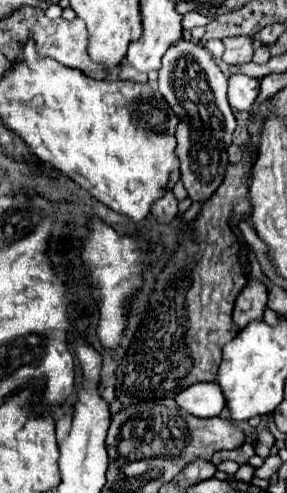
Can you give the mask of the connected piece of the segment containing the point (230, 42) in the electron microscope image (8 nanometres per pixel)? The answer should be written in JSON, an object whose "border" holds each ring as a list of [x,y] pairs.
{"border":[[[228,37],[222,39],[226,51],[222,55],[222,61],[228,65],[238,65],[238,63],[248,63],[254,57],[254,43],[248,37]]]}

